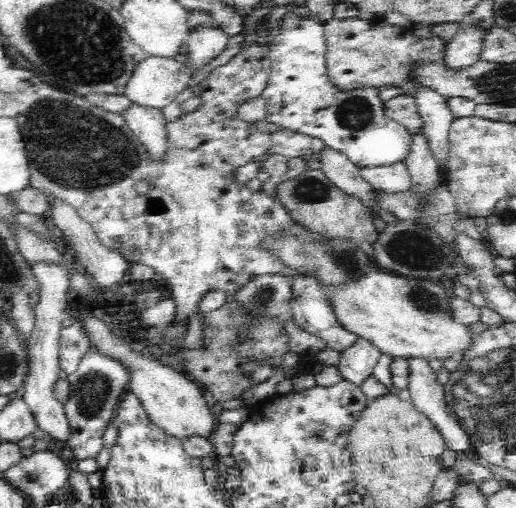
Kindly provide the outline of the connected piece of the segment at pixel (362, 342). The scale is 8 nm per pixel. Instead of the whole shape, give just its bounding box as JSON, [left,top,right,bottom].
[337,337,382,386]

